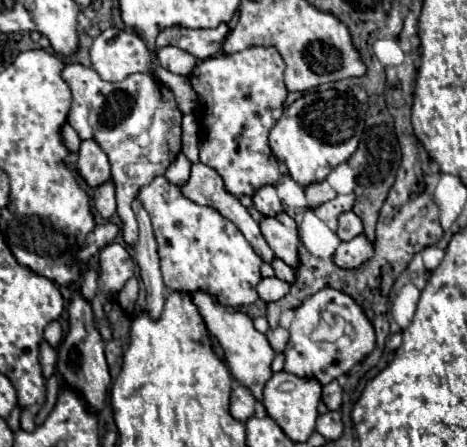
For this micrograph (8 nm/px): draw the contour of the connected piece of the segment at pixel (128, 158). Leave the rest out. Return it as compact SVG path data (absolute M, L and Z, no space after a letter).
M66 63L62 79L72 93L68 123L76 129L80 139L94 139L108 155L112 165L112 183L116 191L118 217L122 221L122 235L128 245L136 243L138 223L132 211L132 199L138 189L148 185L156 175L164 175L168 165L180 153L180 123L182 113L168 87L152 79L148 73L132 73L124 81L102 81L94 69L80 63Z

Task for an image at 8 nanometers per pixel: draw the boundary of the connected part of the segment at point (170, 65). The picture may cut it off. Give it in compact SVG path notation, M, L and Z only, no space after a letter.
M162 47L156 53L156 61L160 67L176 73L176 75L190 75L194 65L196 65L196 57L188 55L186 51L178 49L178 47Z

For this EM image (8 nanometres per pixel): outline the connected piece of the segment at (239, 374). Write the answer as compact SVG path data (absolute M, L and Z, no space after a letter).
M196 291L194 293L194 303L200 311L200 315L204 317L204 323L210 331L210 335L222 345L224 349L224 359L228 363L228 369L232 373L232 377L236 381L240 381L244 387L248 387L252 391L252 395L262 401L262 391L264 391L264 385L266 381L272 377L272 359L274 359L274 349L270 347L268 339L264 333L258 333L252 325L252 319L240 311L230 311L228 307L220 305L216 301L216 297L208 295L208 293L202 293L202 291Z

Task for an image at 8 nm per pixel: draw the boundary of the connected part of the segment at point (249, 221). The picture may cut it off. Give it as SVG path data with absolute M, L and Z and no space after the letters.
M198 163L198 165L192 165L192 173L190 173L190 181L182 187L182 193L188 197L188 199L192 199L194 203L198 203L198 205L208 205L208 207L214 207L216 211L220 211L226 219L230 219L242 233L244 233L244 237L248 239L248 243L252 245L252 249L266 261L266 263L272 263L272 259L274 259L274 253L272 253L272 249L268 247L268 243L266 243L266 239L262 237L262 233L260 233L260 227L258 227L258 223L252 219L252 215L248 213L248 209L232 195L232 193L228 193L226 191L226 187L224 187L224 181L222 181L222 177L212 169L212 167L208 167L208 165L202 165L202 163Z

